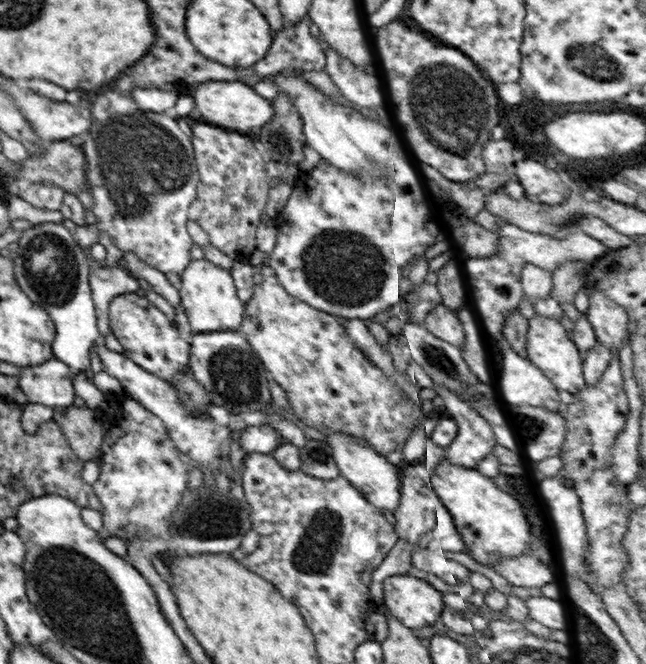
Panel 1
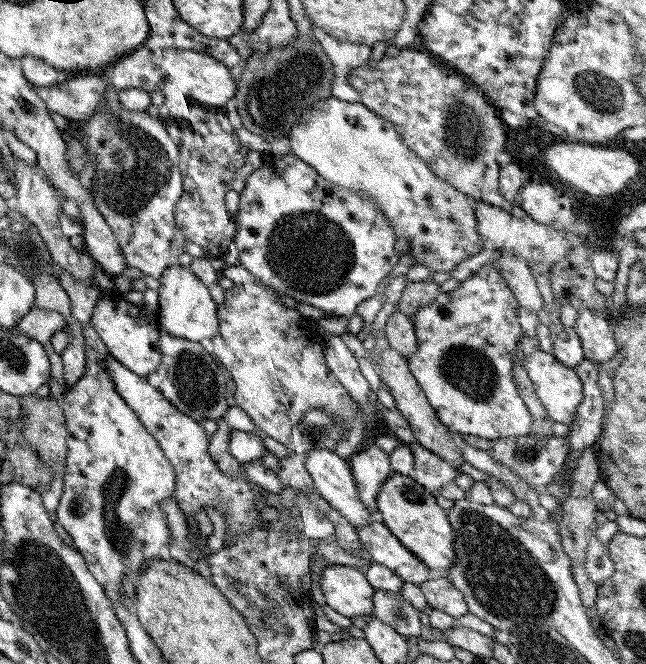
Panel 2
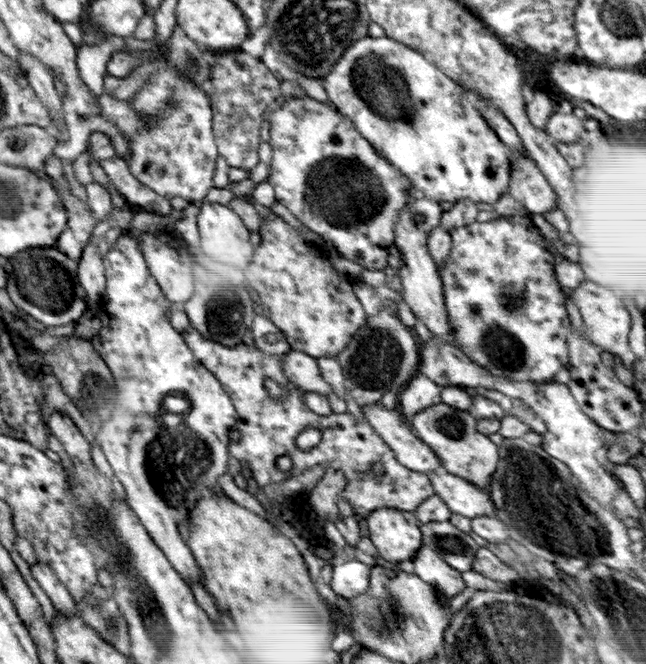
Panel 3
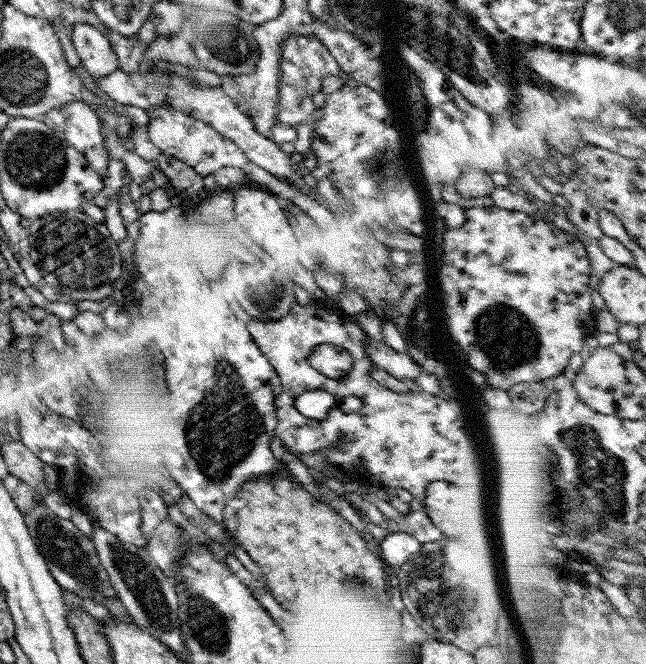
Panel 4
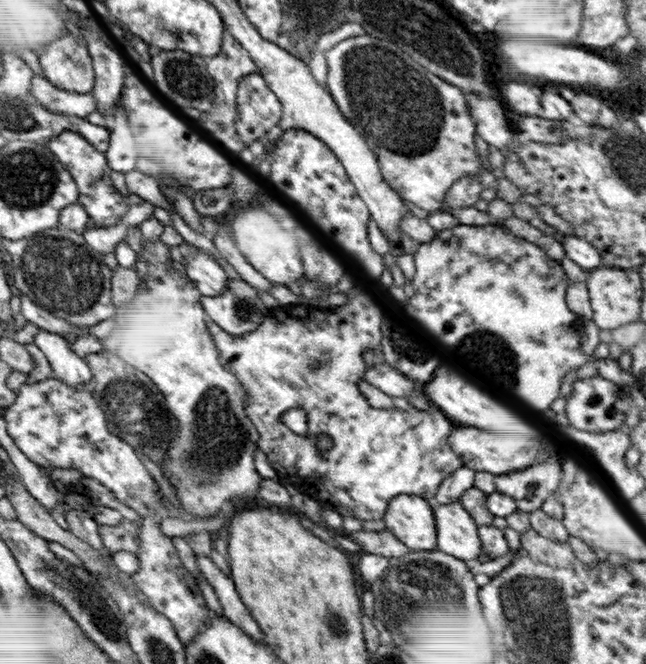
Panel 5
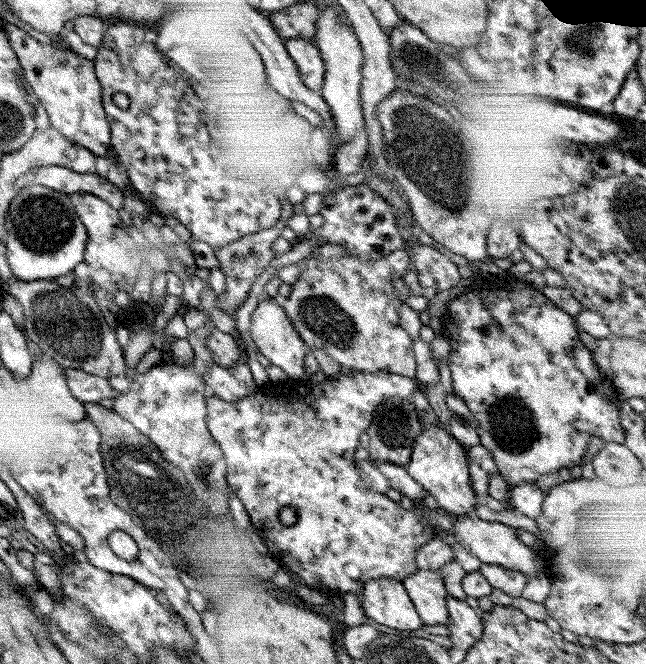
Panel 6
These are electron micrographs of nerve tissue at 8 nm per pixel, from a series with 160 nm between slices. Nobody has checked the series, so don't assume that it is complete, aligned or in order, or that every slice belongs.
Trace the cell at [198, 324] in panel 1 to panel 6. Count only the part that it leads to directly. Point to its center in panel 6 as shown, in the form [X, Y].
[274, 334]

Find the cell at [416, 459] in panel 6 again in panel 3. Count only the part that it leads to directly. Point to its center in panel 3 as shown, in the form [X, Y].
[454, 435]

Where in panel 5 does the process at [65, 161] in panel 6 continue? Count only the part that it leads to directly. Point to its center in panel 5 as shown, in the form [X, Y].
[65, 103]

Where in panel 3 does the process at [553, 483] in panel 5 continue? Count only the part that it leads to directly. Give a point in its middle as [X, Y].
[462, 498]

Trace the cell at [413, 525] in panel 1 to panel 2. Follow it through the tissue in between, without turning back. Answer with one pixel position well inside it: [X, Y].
[370, 468]

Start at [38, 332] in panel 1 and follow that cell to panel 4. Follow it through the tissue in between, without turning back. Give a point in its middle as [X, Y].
[40, 172]

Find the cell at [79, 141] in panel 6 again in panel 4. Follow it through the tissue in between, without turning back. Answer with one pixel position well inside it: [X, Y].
[94, 47]

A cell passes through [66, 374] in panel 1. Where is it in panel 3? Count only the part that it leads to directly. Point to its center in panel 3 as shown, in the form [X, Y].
[44, 283]

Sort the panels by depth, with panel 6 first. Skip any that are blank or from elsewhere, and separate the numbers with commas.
6, 5, 4, 3, 2, 1

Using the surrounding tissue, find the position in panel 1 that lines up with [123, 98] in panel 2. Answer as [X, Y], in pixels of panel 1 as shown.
[131, 105]

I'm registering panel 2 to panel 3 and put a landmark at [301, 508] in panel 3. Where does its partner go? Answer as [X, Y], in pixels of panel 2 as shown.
[255, 588]

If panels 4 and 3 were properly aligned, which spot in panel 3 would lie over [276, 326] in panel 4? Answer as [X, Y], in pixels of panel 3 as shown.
[229, 355]

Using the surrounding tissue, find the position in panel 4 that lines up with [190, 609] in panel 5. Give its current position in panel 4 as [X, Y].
[200, 584]

